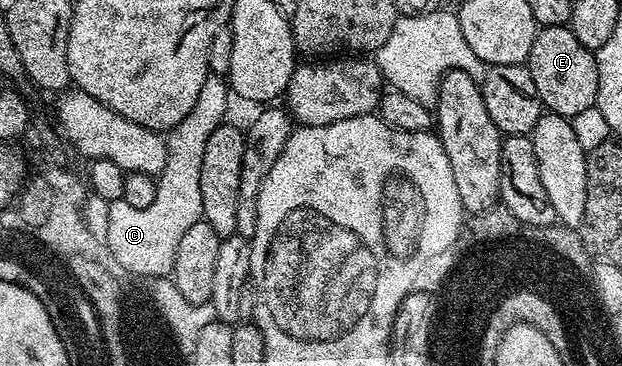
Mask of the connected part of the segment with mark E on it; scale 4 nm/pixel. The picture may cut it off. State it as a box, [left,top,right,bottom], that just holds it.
[528,26,598,117]

